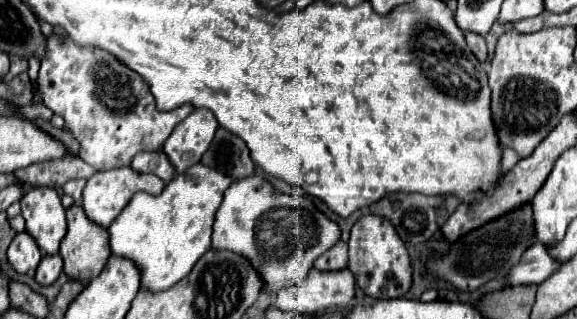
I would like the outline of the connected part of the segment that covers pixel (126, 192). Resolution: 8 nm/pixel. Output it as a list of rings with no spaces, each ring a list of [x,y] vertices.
[[[124,167],[124,169],[112,169],[112,171],[98,171],[96,175],[92,175],[84,187],[84,211],[86,217],[90,217],[92,223],[100,225],[100,227],[108,227],[112,225],[112,221],[118,217],[118,213],[122,213],[122,209],[128,205],[128,201],[132,199],[134,193],[138,191],[148,191],[150,195],[158,195],[164,189],[164,181],[152,173],[136,173],[132,167]]]

